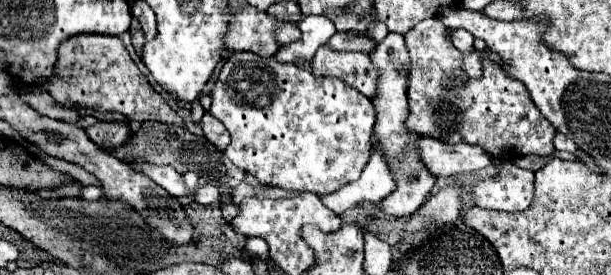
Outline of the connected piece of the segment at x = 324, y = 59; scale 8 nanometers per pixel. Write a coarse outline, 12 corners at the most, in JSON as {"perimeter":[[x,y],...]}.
{"perimeter":[[320,47],[316,77],[342,79],[366,97],[376,91],[378,71],[368,53]]}

